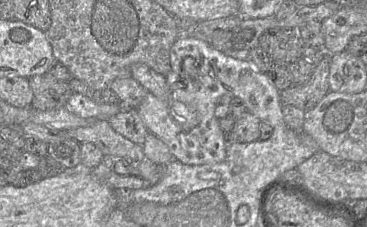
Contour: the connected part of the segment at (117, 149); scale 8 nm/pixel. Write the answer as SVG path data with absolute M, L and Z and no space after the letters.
M96 120L87 126L60 130L67 130L68 137L80 143L95 144L104 155L120 156L134 161L146 159L142 145L116 132L108 120Z

